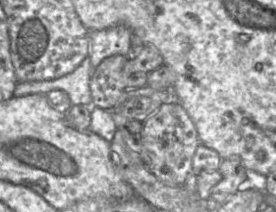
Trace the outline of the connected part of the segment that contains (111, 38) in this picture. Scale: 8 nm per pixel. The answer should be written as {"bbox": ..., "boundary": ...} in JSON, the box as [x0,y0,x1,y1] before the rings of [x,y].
{"bbox":[89,25,132,74],"boundary":[[[116,25],[104,30],[89,31],[89,56],[92,74],[107,57],[124,55],[129,57],[132,33],[125,25]]]}

